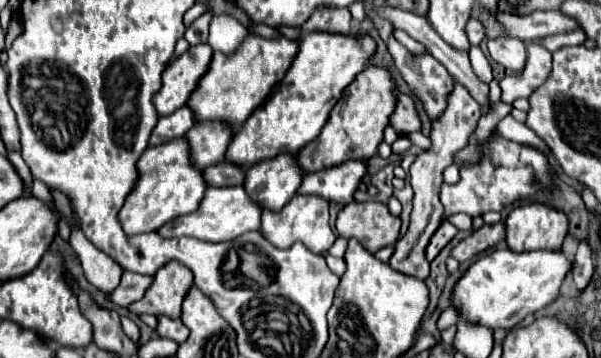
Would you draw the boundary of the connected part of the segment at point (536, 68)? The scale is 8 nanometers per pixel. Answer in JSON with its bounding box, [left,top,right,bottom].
[499,43,551,105]

